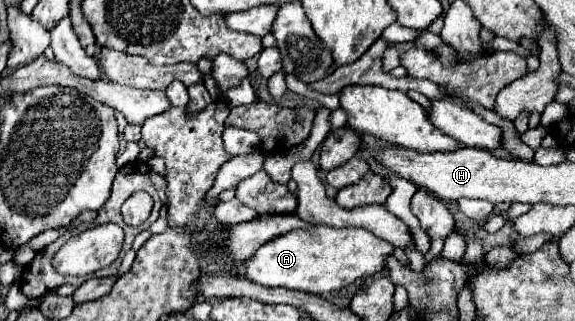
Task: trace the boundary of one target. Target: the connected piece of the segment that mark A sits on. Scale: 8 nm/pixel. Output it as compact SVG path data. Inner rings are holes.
M310 227L294 229L270 243L264 243L246 263L246 277L266 287L288 287L304 293L326 293L352 285L356 279L376 275L384 269L386 257L394 247L358 227Z

